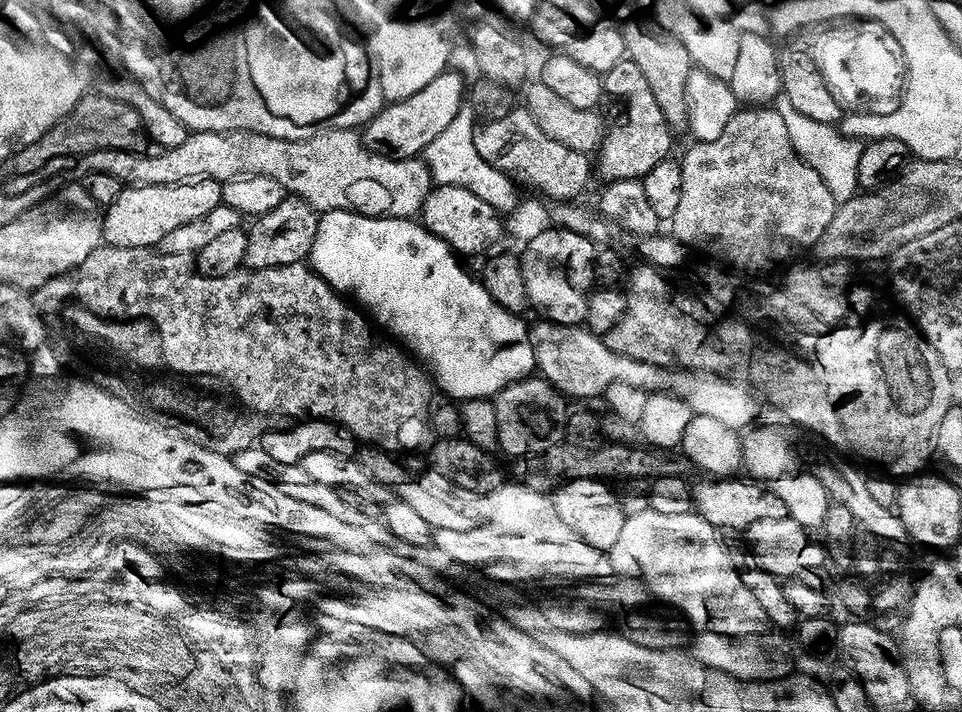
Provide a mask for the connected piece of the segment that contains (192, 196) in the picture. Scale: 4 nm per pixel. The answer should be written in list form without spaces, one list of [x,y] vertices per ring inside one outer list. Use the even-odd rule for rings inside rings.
[[[209,176],[178,180],[178,188],[170,187],[167,182],[117,187],[114,198],[103,205],[104,239],[117,248],[152,248],[159,245],[162,237],[173,232],[178,225],[190,222],[190,218],[198,218],[198,214],[210,210],[210,206],[218,203],[217,194],[218,183]]]

